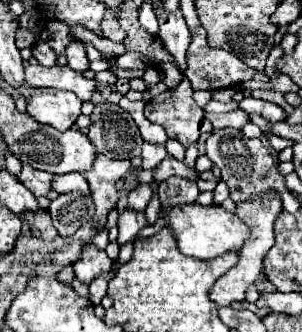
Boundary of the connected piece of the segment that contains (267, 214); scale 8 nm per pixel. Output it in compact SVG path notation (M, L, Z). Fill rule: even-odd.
M265 193L261 197L255 197L255 199L247 199L247 201L237 204L235 215L247 223L247 227L251 229L251 237L249 241L245 241L243 245L239 260L235 267L231 267L223 277L219 277L215 281L215 285L211 287L211 293L209 297L217 303L217 305L231 305L235 301L245 301L245 295L247 295L247 289L249 285L253 285L253 281L261 275L263 271L263 257L267 255L267 251L273 247L273 241L275 241L275 231L273 231L273 225L275 225L275 219L279 215L279 211L283 211L283 203L281 203L281 197L279 193Z

